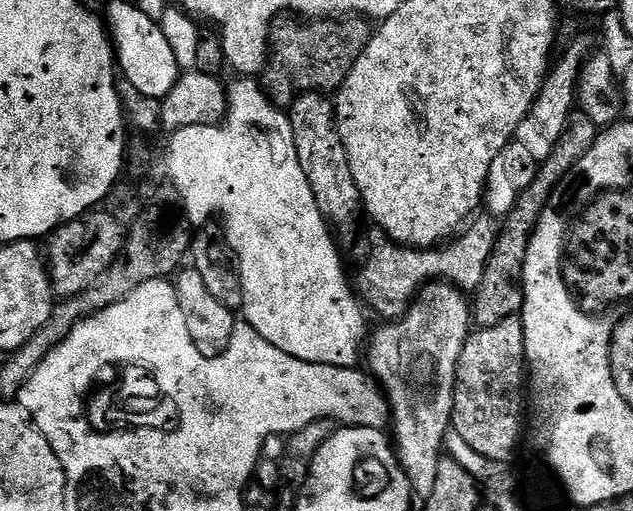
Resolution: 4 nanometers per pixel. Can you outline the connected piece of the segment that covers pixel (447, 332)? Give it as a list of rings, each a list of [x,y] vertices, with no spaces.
[[[440,280],[438,282],[427,283],[427,285],[416,294],[415,301],[412,302],[402,318],[388,321],[386,324],[383,324],[383,327],[381,327],[375,335],[373,335],[374,333],[370,335],[369,345],[365,350],[365,362],[367,358],[368,364],[371,365],[369,368],[370,373],[372,375],[383,374],[383,378],[387,380],[387,383],[383,386],[389,386],[391,382],[393,382],[393,384],[399,384],[399,390],[397,390],[397,392],[401,394],[401,384],[405,384],[405,378],[407,378],[409,374],[405,374],[405,372],[401,374],[401,370],[397,372],[397,368],[395,368],[395,374],[393,374],[393,372],[391,372],[391,370],[393,370],[391,366],[395,366],[393,360],[395,360],[395,362],[401,362],[401,360],[405,360],[405,358],[403,358],[405,354],[411,354],[411,348],[429,344],[427,374],[425,374],[425,380],[423,380],[423,382],[425,382],[425,386],[437,386],[437,388],[441,388],[441,390],[437,392],[438,406],[423,408],[423,406],[413,404],[413,410],[401,410],[401,398],[395,398],[393,392],[386,394],[387,404],[390,407],[390,421],[393,423],[393,428],[395,424],[393,442],[397,447],[399,461],[402,462],[404,470],[411,476],[415,476],[418,470],[424,470],[427,476],[434,475],[435,468],[439,464],[441,451],[444,449],[444,439],[447,437],[448,431],[452,429],[451,411],[444,404],[450,403],[452,400],[452,390],[455,387],[455,369],[458,367],[458,358],[461,356],[463,345],[467,342],[469,335],[472,333],[471,306],[467,303],[467,298],[468,295],[464,293],[464,291],[460,290],[458,286],[451,285],[449,282]]]

